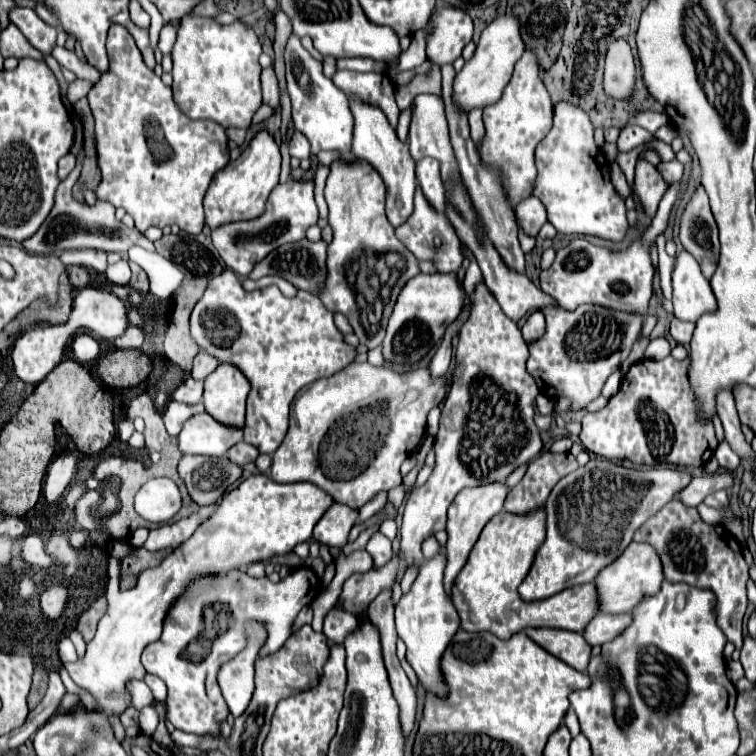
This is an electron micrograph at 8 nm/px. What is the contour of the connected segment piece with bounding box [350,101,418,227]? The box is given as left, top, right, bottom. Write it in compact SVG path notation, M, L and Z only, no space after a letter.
M350 101L350 109L354 113L354 153L360 159L370 163L386 183L386 217L388 221L398 227L402 225L414 211L414 192L418 185L415 166L409 152L408 143L401 142L396 137L396 130L386 123L386 117L378 113L378 109L370 109L370 105L354 105Z

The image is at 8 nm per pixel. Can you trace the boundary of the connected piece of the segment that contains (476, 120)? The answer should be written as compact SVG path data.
M472 109L468 115L470 115L470 137L474 143L478 143L478 141L482 141L482 133L484 133L482 109Z

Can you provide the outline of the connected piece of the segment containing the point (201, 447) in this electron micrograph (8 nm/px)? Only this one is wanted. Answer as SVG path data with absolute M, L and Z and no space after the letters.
M208 413L192 415L178 433L178 449L192 455L222 457L238 441L242 441L240 429L226 429Z

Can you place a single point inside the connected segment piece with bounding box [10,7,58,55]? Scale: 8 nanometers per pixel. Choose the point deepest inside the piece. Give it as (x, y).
(42, 36)

